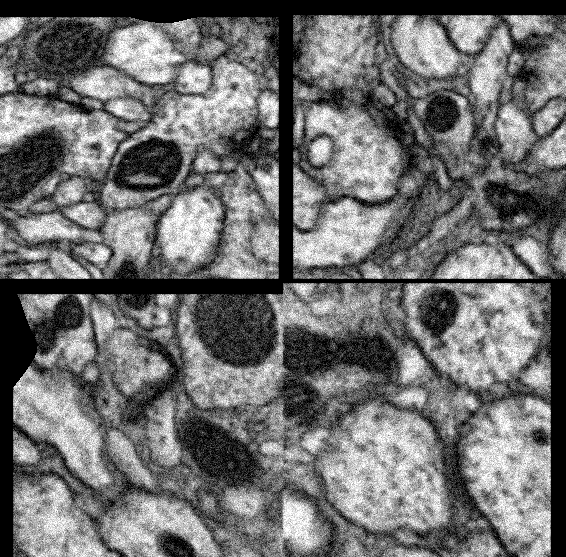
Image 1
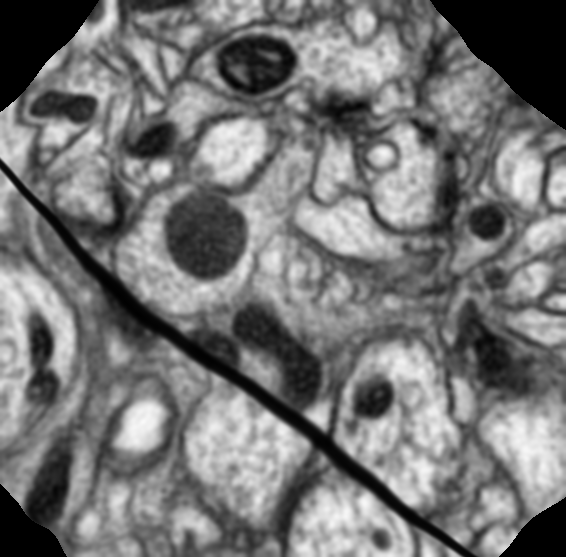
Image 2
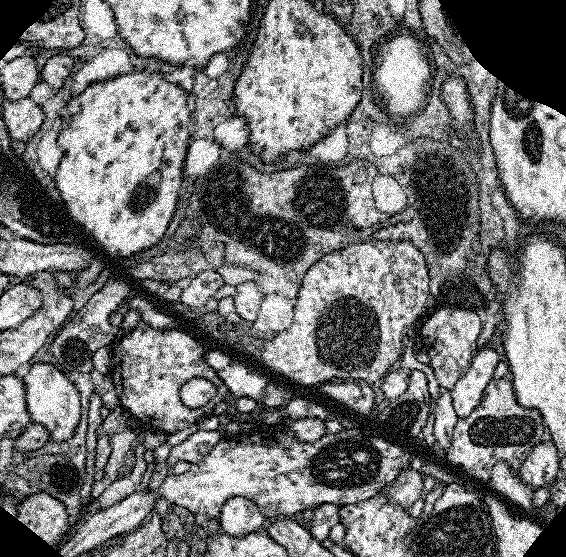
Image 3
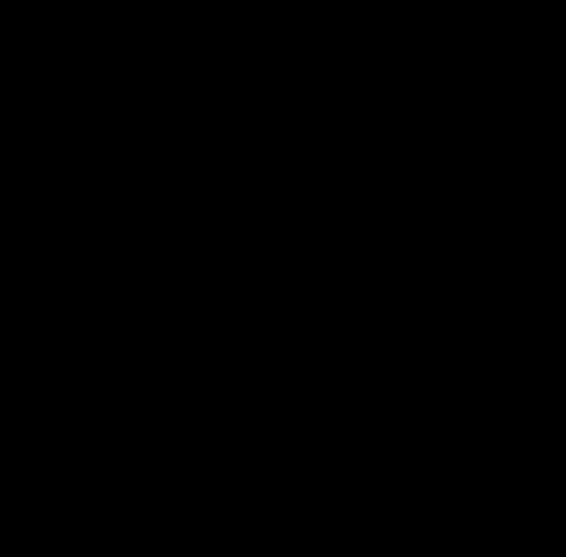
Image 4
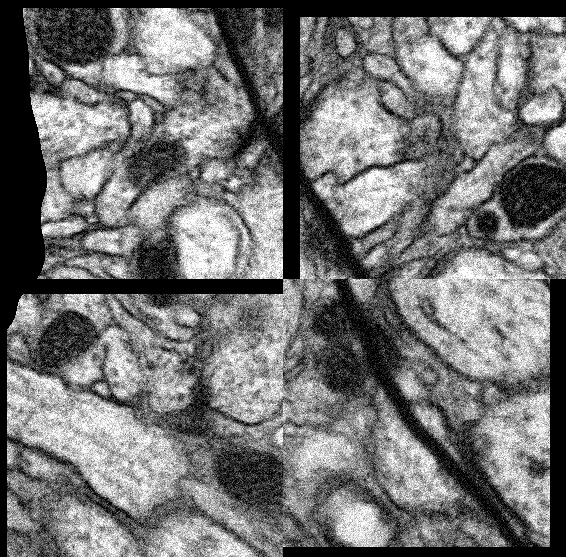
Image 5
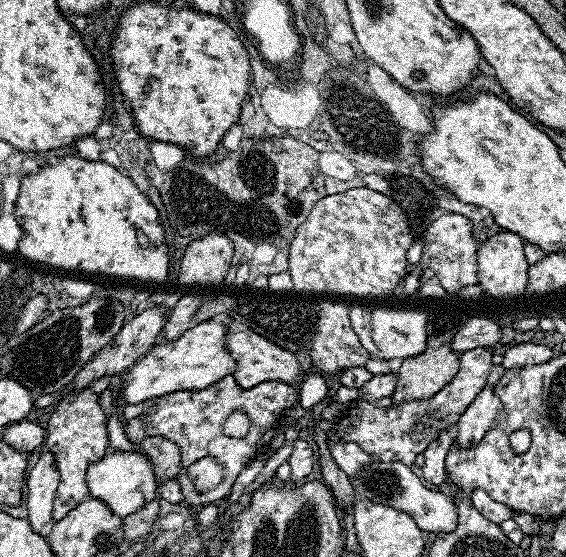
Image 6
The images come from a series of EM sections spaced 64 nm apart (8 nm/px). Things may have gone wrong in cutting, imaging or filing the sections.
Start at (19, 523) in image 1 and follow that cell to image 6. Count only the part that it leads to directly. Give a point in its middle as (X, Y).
(539, 81)

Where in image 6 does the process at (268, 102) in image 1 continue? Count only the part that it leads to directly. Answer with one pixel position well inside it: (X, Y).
(301, 461)

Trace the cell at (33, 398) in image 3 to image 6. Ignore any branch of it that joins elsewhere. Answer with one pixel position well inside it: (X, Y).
(123, 477)

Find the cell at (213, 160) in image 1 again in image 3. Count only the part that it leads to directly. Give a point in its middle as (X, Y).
(309, 427)

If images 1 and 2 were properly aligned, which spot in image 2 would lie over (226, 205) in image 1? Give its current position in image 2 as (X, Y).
(281, 147)

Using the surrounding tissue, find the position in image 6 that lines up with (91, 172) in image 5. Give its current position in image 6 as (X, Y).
(486, 416)

